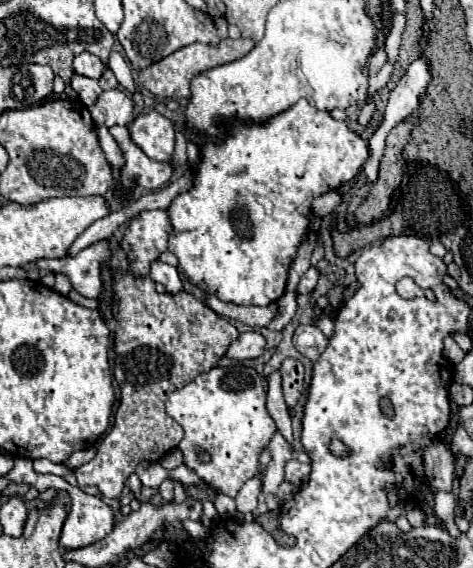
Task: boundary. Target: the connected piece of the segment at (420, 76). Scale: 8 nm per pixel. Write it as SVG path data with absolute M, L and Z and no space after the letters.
M424 57L416 59L408 71L400 77L398 85L392 89L388 105L384 109L384 117L378 125L378 129L374 131L374 135L370 137L368 145L370 145L370 157L364 163L364 173L368 177L370 183L376 181L378 177L378 161L384 153L384 139L390 133L390 129L404 121L408 115L412 115L418 107L418 99L420 95L426 91L426 85L430 81L430 71L428 71L428 63Z

